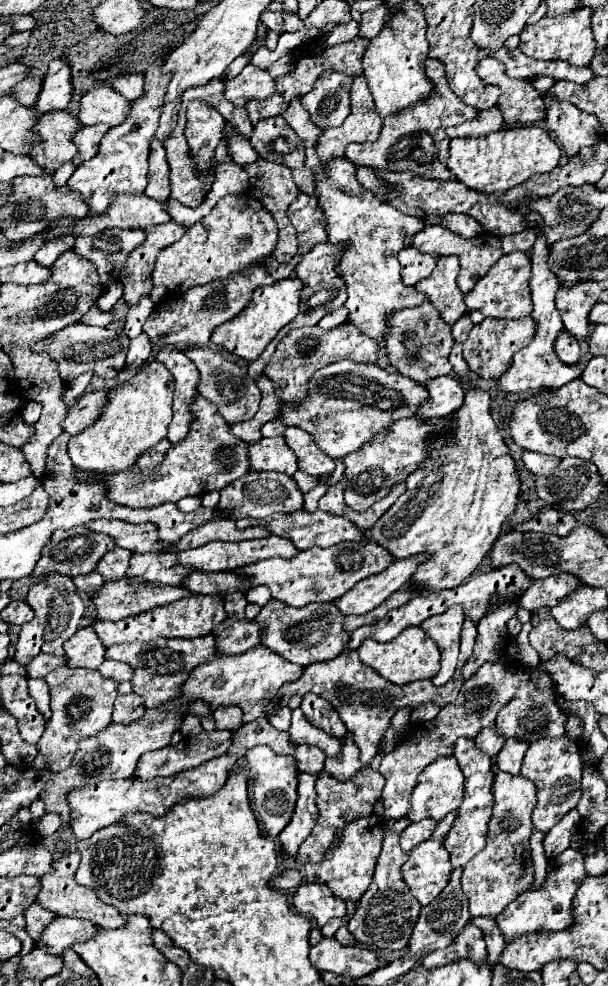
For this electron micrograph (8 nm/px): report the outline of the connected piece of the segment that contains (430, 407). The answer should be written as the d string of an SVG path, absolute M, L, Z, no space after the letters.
M454 376L430 378L426 380L424 386L428 390L428 402L418 408L418 414L416 414L418 420L428 422L438 416L448 416L462 406L464 392Z

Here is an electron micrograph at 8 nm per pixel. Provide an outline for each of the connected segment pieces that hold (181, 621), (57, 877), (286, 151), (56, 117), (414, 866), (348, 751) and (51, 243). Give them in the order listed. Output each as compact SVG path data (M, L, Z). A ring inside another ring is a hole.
M194 594L190 598L176 600L176 602L166 604L166 606L156 606L156 608L148 610L148 612L140 612L140 614L122 618L118 622L108 622L108 620L94 618L92 628L96 630L98 638L108 648L108 646L114 646L114 644L130 642L130 640L154 640L158 636L164 636L164 638L196 638L196 636L206 636L224 618L226 618L224 602L218 596L200 596L200 594Z
M70 852L70 854L62 854L54 864L52 864L52 872L40 878L40 892L36 896L36 902L50 910L56 916L72 916L72 918L86 918L90 922L94 922L96 926L102 928L122 928L124 918L118 914L118 910L114 906L104 904L94 892L90 892L90 888L82 888L76 884L74 880L74 872L78 870L80 864L80 856L78 852Z
M282 116L260 120L254 126L250 144L260 158L286 164L300 192L314 194L314 174L304 166L304 144Z
M56 110L40 116L34 124L38 142L32 146L28 156L32 156L32 160L46 170L58 170L64 162L76 156L72 136L78 126L80 122L66 110Z
M456 814L446 816L438 822L430 840L418 844L408 852L408 862L402 868L404 880L410 888L410 894L422 904L430 904L448 884L450 876L450 854L442 848L442 836L450 830Z
M346 734L342 740L342 752L334 758L328 758L324 762L324 770L330 772L338 780L348 780L352 778L358 770L362 768L360 764L360 752L358 746L354 744L352 734Z
M60 236L60 238L52 238L48 242L44 242L38 252L34 254L34 260L46 268L50 268L50 264L54 264L54 260L66 252L66 248L74 246L74 236Z

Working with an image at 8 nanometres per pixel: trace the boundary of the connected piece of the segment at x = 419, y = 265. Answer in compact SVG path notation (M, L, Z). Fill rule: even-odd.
M404 248L402 252L398 252L398 260L400 260L400 276L402 282L406 286L414 286L418 280L422 280L424 276L428 276L440 256L434 254L422 254L416 248Z

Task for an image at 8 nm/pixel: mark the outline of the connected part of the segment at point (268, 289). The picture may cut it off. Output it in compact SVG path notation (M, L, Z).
M284 278L284 280L278 280L274 286L262 286L262 288L254 290L250 304L234 320L228 320L226 324L220 324L212 332L210 340L218 346L224 346L228 352L232 352L236 356L242 356L244 360L252 362L254 358L258 358L262 354L262 350L276 336L276 332L282 326L286 326L292 318L296 318L302 288L304 288L302 280Z

